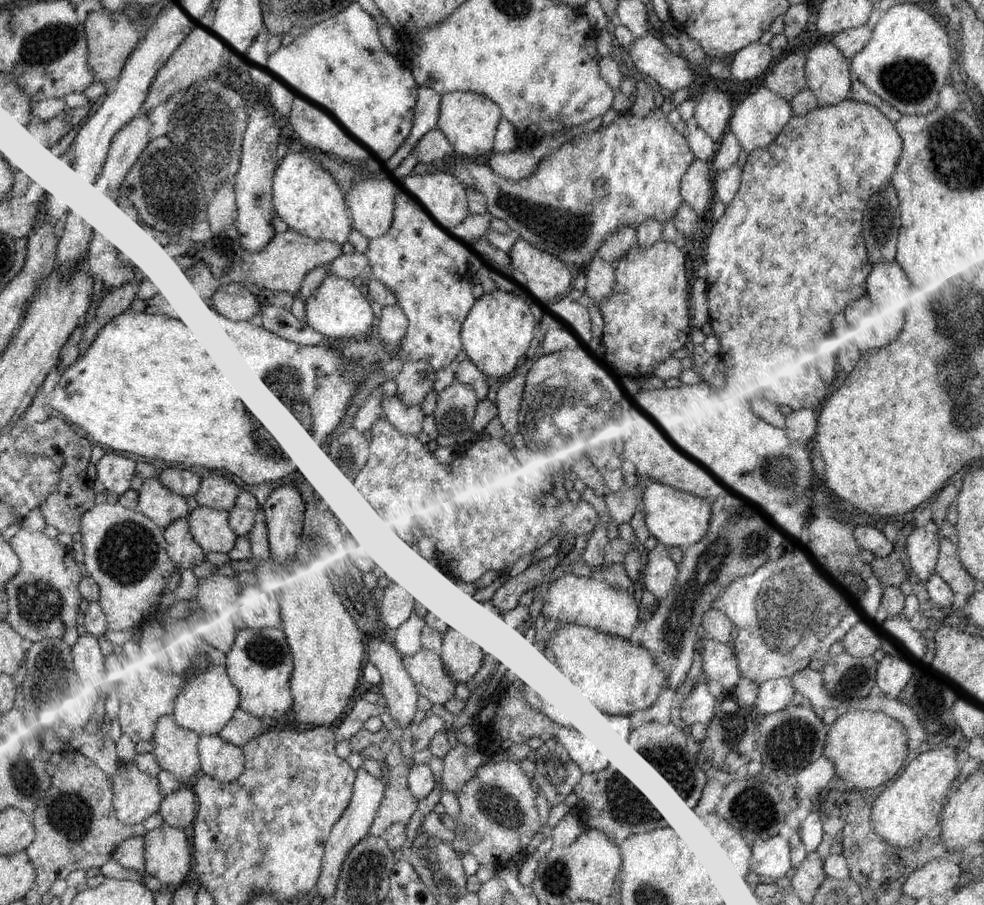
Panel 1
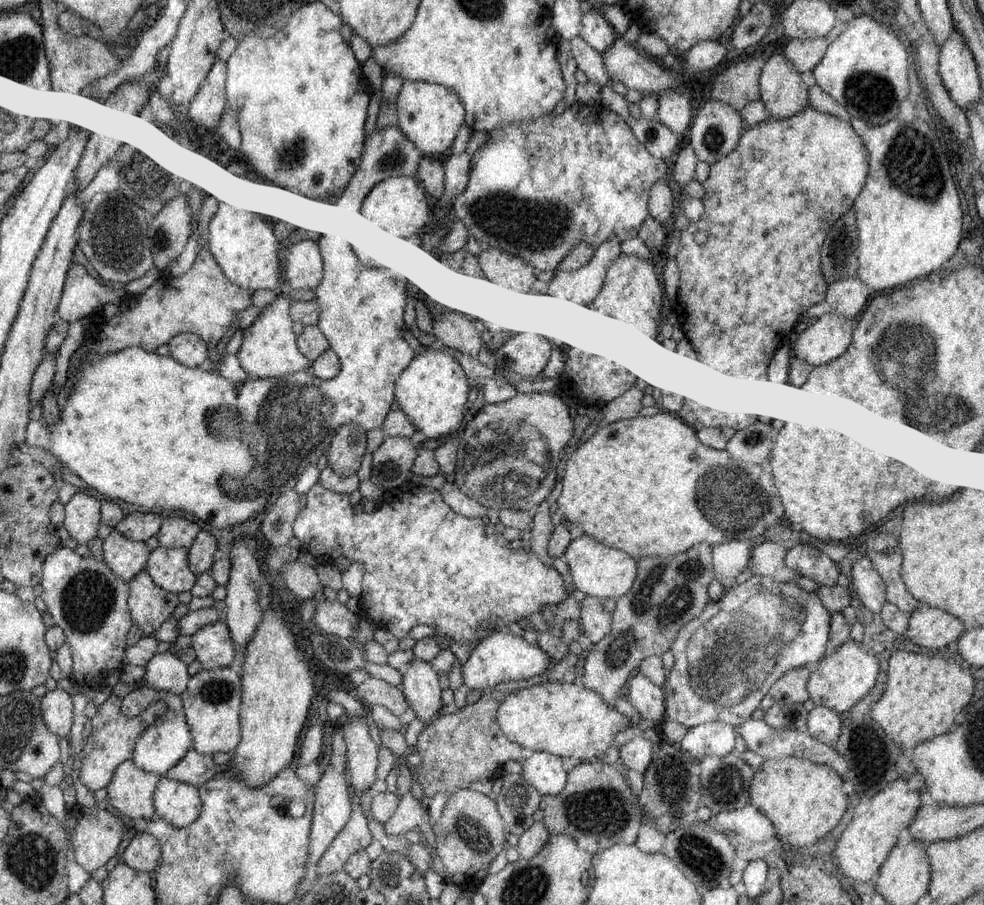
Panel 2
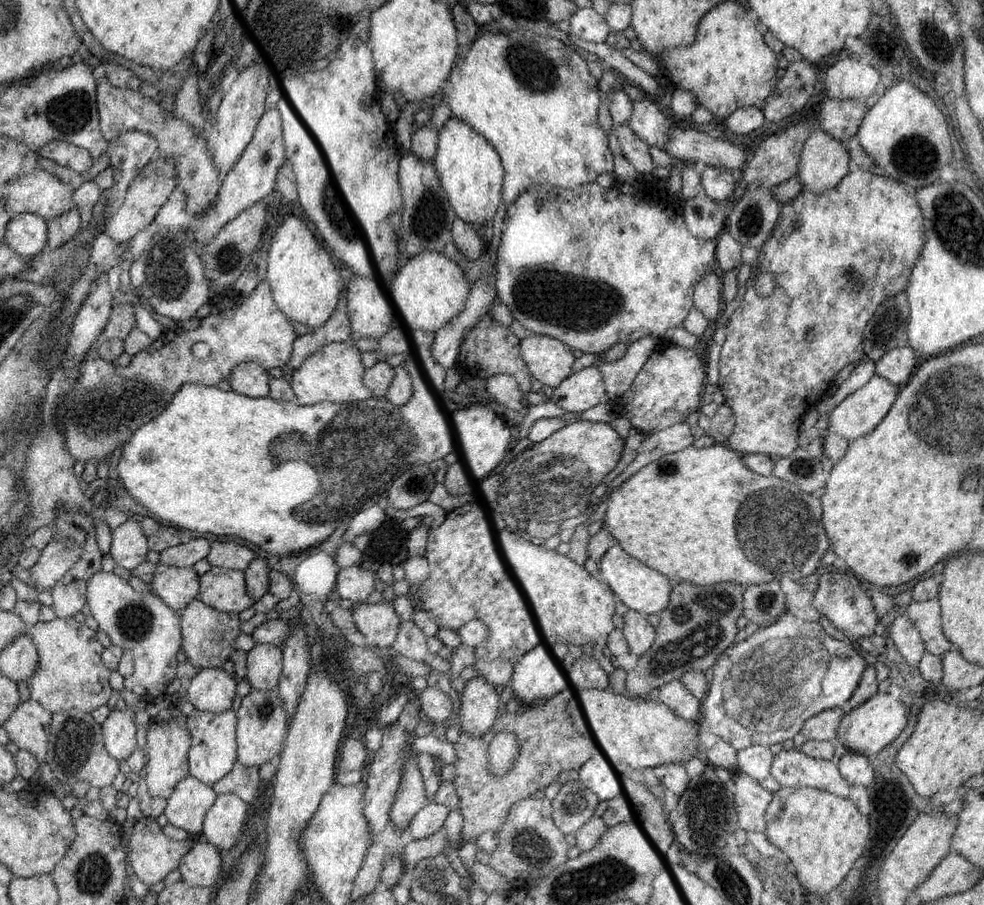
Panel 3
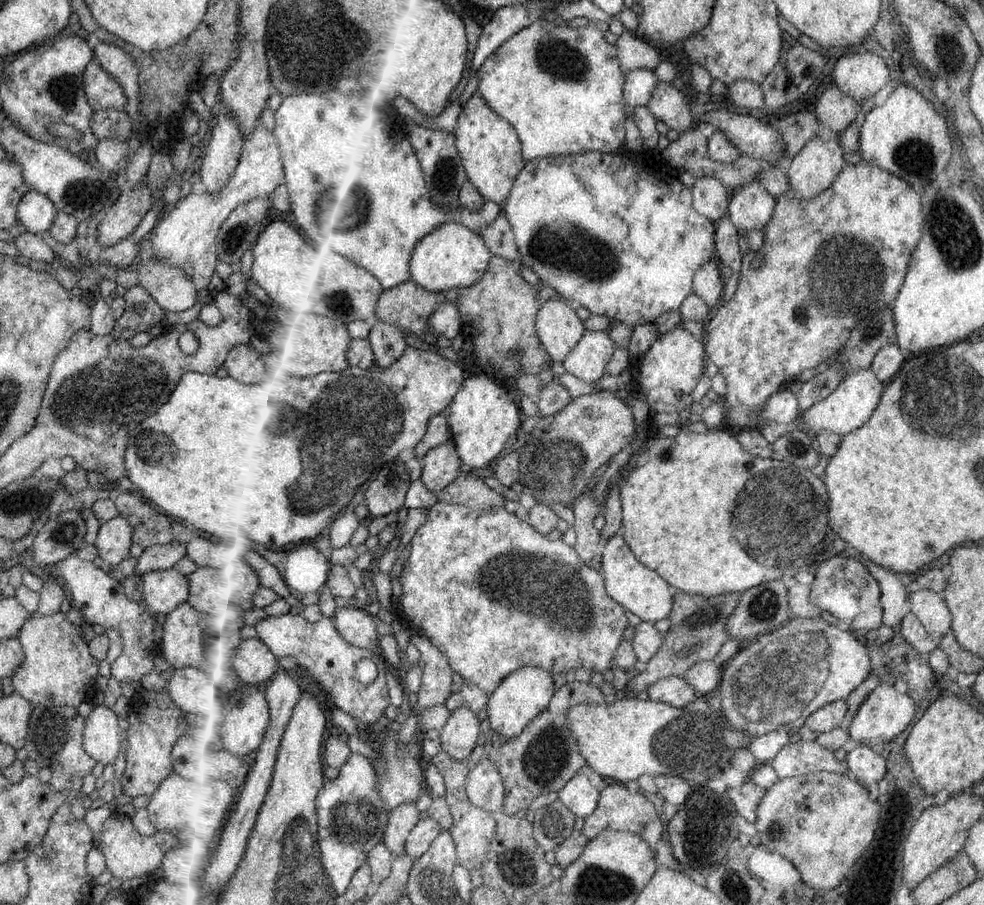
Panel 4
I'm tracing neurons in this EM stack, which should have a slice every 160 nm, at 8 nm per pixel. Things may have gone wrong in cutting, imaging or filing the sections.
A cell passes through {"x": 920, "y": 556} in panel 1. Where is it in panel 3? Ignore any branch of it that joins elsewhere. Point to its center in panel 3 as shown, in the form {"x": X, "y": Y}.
{"x": 905, "y": 635}

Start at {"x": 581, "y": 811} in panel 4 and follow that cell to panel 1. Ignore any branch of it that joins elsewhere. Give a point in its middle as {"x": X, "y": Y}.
{"x": 591, "y": 753}

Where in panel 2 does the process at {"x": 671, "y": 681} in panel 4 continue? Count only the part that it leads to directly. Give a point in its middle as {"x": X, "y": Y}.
{"x": 649, "y": 699}

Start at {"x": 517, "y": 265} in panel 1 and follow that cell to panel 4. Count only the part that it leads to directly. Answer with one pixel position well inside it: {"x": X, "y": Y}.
{"x": 559, "y": 329}

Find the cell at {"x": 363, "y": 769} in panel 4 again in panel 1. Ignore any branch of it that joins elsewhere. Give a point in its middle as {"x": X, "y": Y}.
{"x": 267, "y": 832}

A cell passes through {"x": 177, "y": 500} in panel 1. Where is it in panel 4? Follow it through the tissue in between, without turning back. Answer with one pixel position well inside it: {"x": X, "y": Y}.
{"x": 163, "y": 592}

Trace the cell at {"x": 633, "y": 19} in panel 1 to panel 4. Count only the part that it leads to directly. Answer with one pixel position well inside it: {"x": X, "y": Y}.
{"x": 667, "y": 104}

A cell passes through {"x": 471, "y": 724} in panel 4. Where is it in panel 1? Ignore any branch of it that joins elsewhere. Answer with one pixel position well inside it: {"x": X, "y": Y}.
{"x": 461, "y": 654}

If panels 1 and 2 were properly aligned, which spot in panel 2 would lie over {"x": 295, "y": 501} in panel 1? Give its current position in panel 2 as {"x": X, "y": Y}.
{"x": 254, "y": 529}

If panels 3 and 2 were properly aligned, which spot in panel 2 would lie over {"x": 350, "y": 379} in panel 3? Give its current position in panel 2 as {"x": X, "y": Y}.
{"x": 285, "y": 343}

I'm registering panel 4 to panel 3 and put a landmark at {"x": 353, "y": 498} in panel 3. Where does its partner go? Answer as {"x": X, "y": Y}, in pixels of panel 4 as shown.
{"x": 336, "y": 484}

